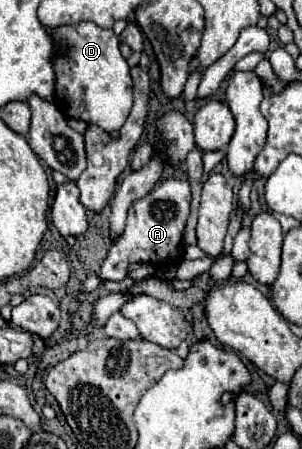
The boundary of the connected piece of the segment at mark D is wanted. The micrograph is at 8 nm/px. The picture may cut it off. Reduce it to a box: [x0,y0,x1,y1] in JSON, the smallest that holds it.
[51,21,133,131]

